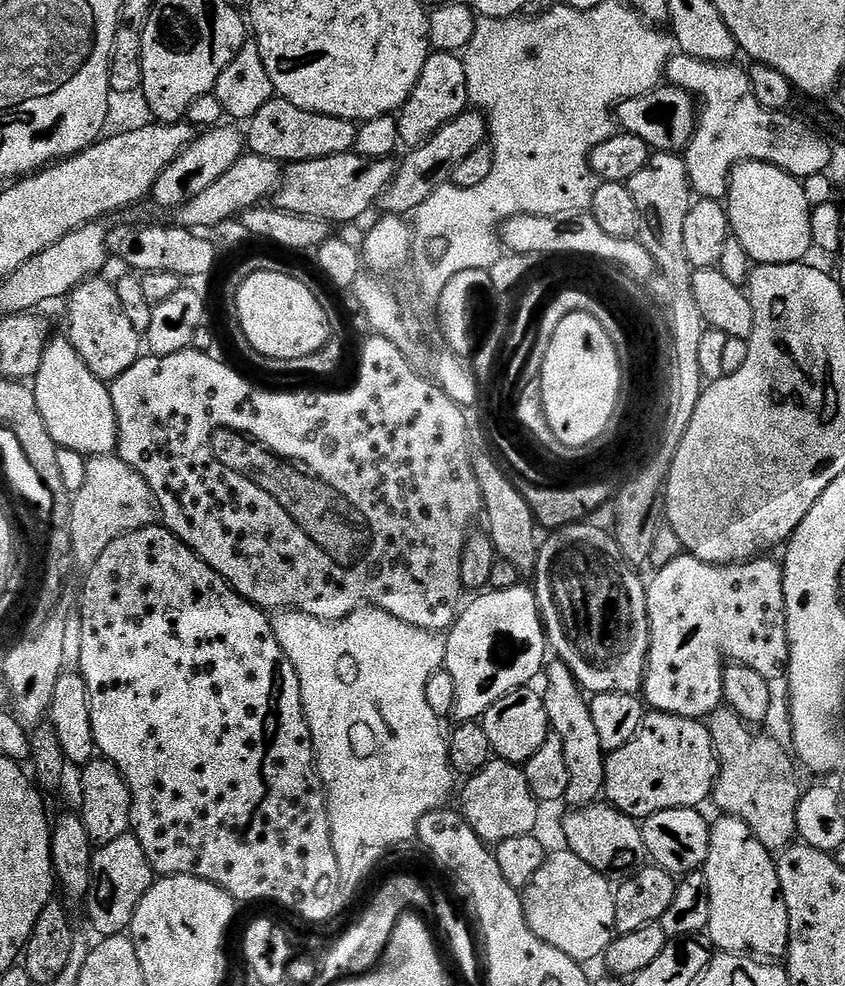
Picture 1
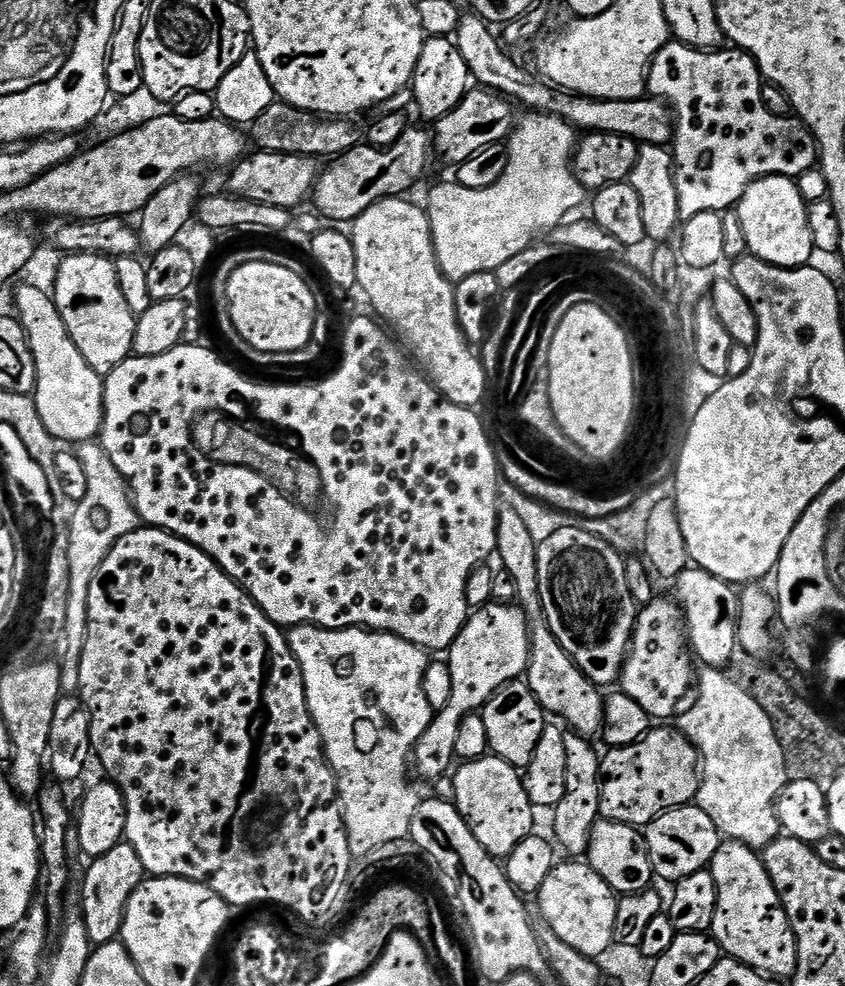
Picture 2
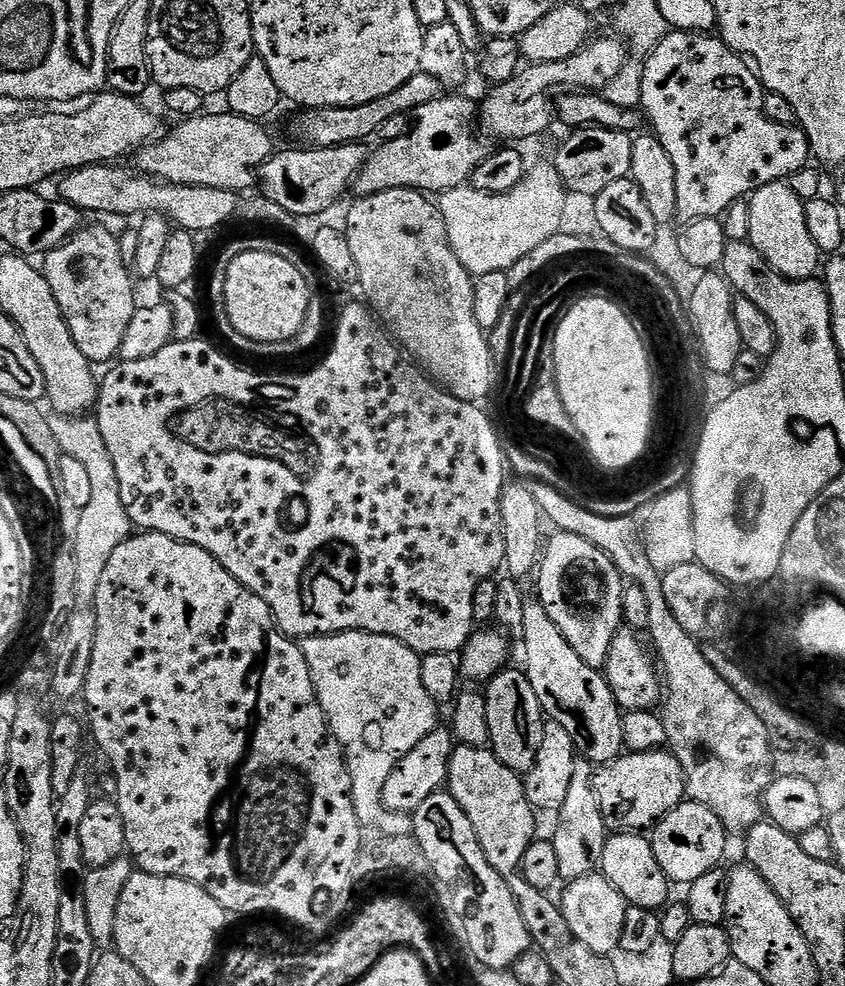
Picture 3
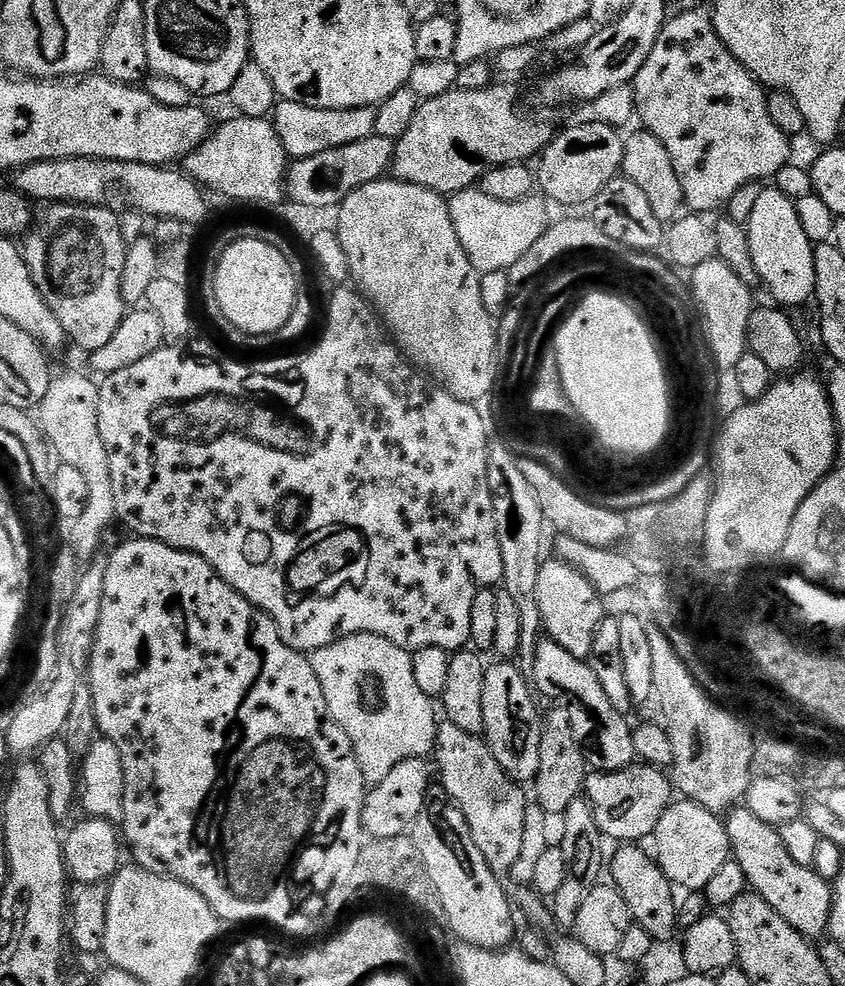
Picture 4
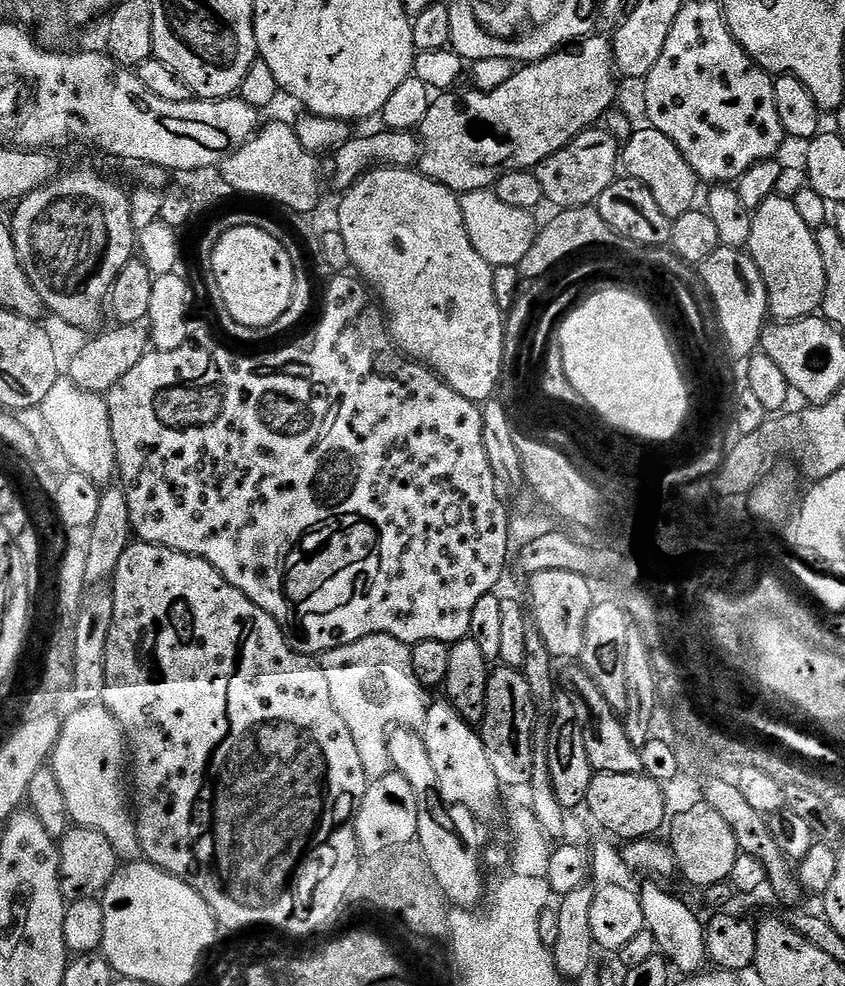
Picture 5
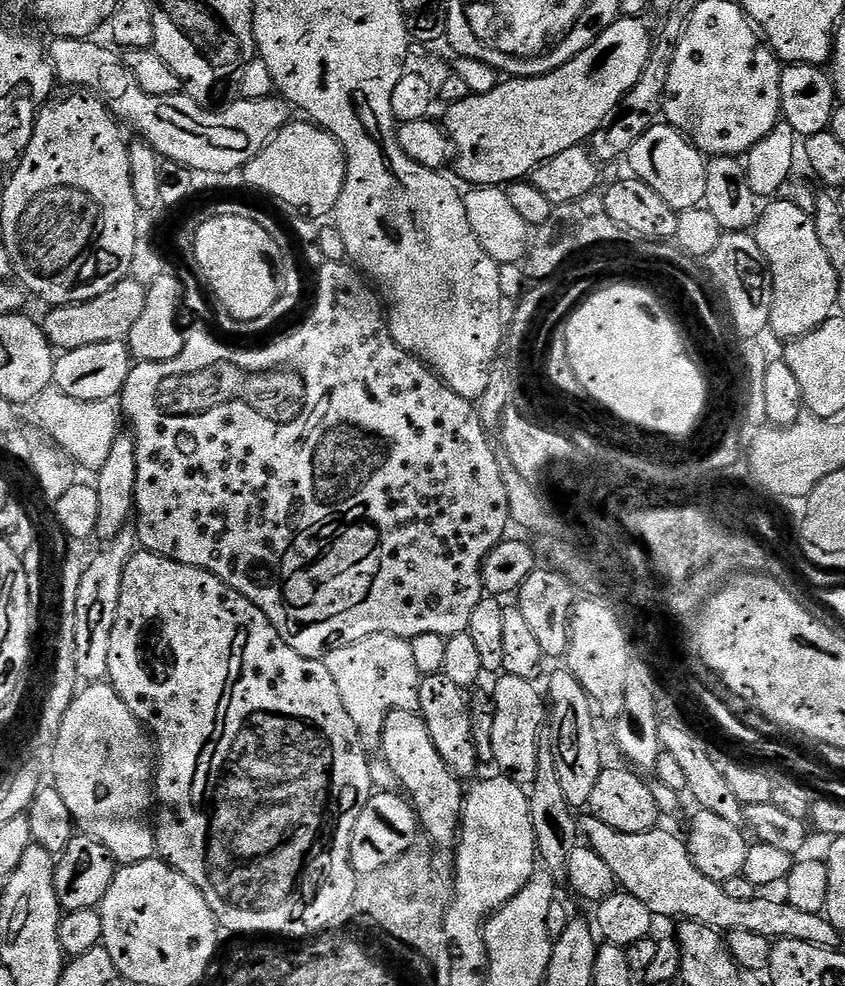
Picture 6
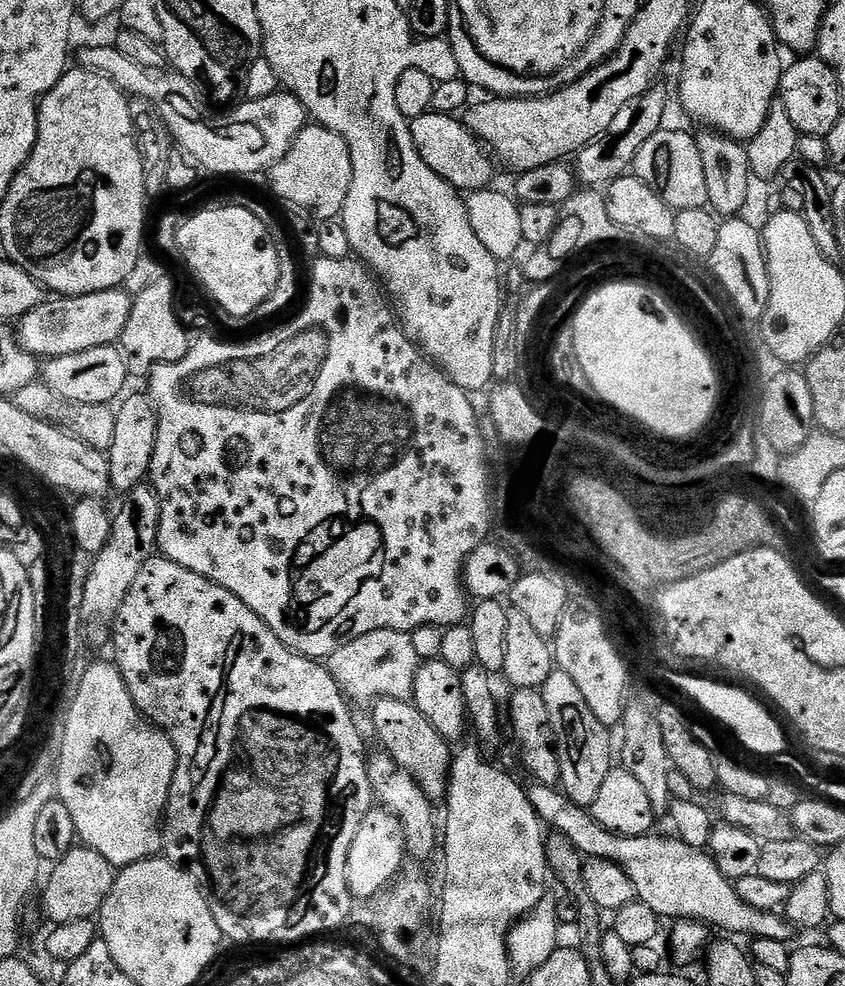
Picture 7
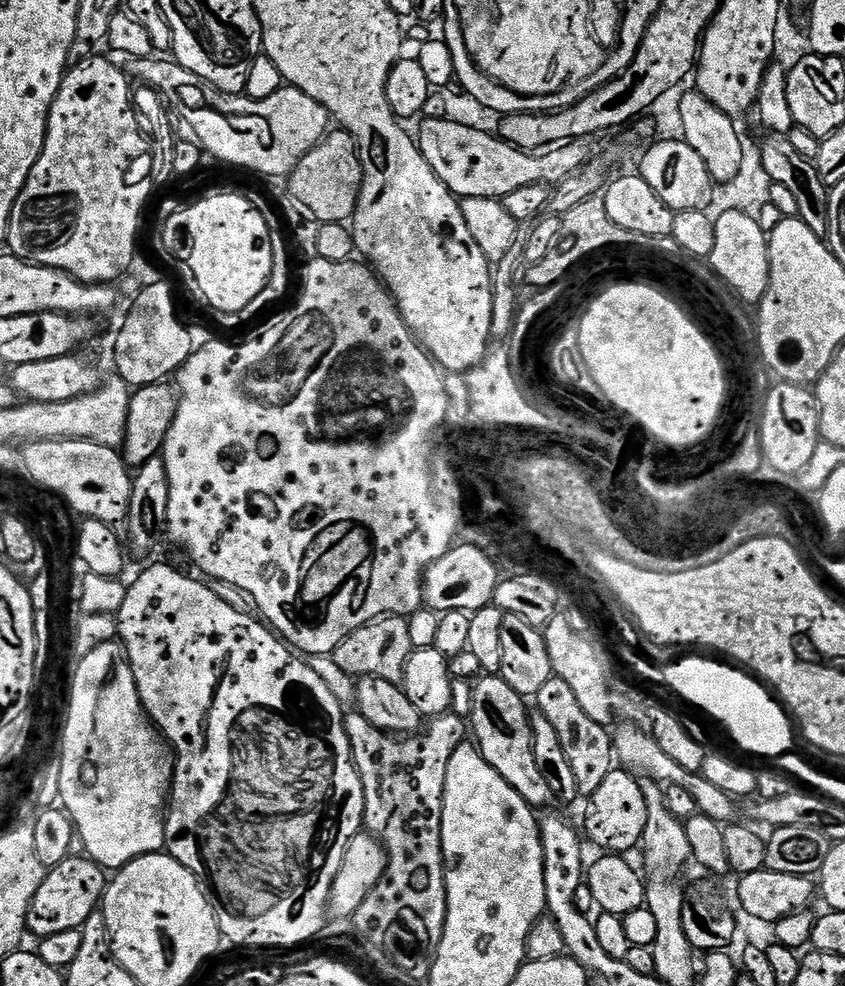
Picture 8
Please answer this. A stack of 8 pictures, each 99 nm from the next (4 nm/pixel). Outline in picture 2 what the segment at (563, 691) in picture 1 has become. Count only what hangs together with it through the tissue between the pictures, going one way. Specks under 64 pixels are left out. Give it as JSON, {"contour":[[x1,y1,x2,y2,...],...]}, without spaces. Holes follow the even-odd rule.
{"contour":[[569,731,566,735,566,794,558,802,552,816,552,828,556,831,554,840,561,849,569,852,569,857,580,858,587,853,588,839,600,814,600,758,601,753,592,749,591,739]]}

